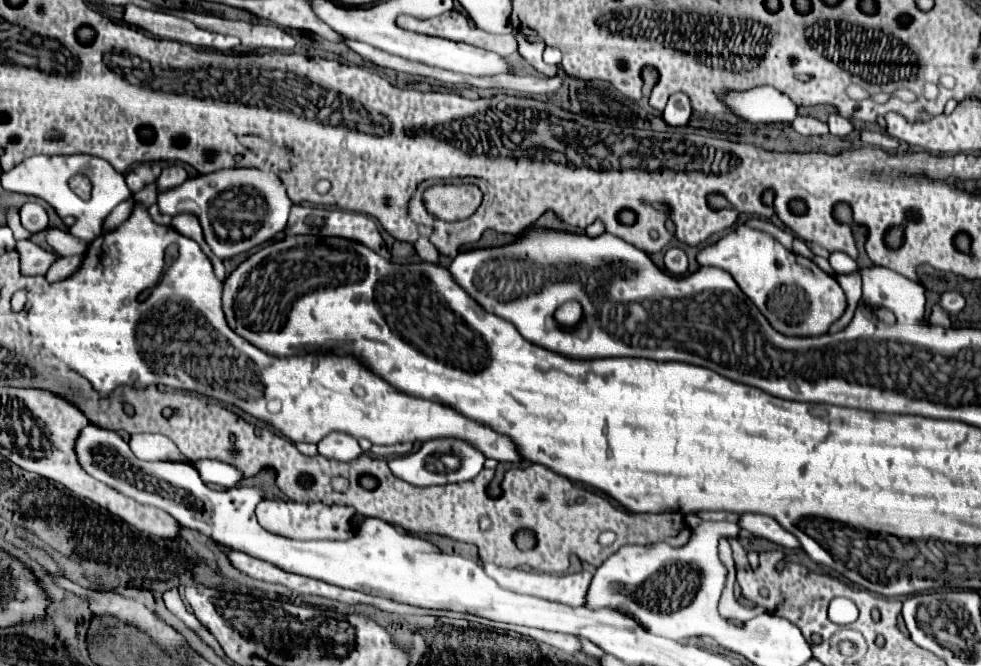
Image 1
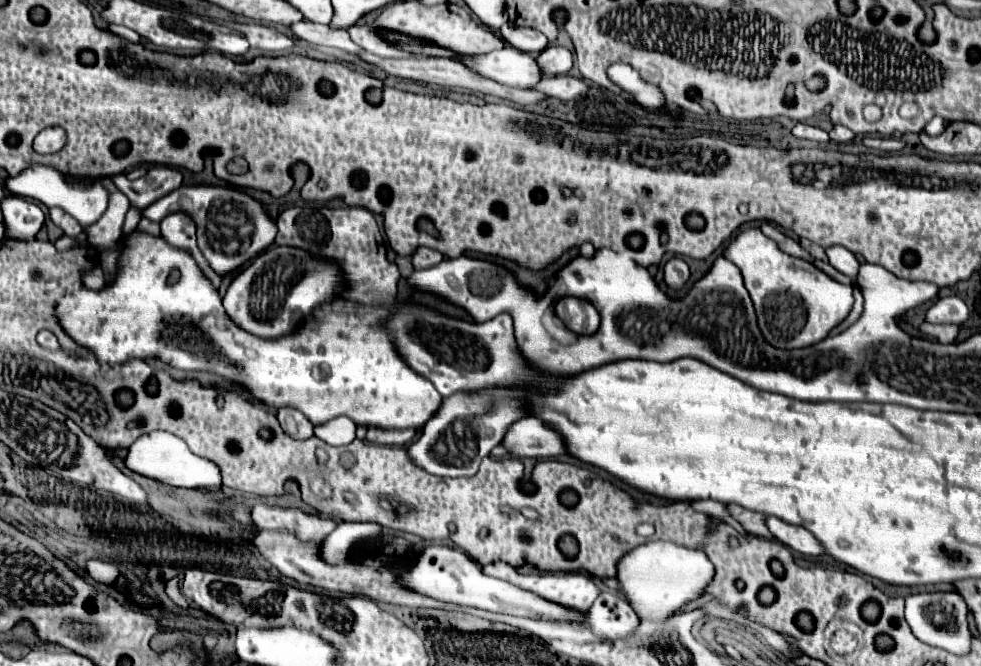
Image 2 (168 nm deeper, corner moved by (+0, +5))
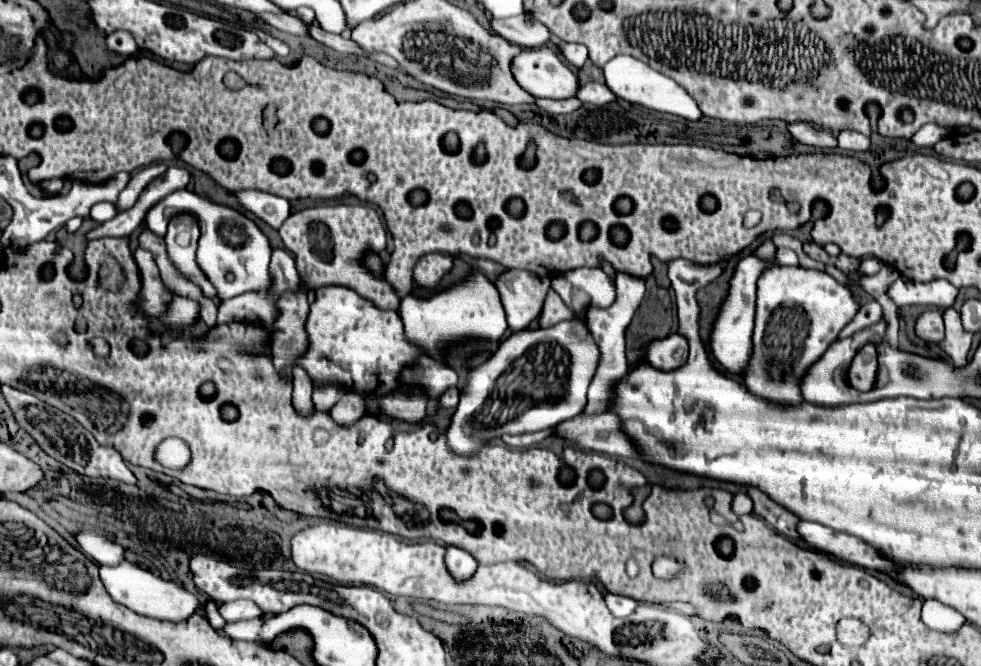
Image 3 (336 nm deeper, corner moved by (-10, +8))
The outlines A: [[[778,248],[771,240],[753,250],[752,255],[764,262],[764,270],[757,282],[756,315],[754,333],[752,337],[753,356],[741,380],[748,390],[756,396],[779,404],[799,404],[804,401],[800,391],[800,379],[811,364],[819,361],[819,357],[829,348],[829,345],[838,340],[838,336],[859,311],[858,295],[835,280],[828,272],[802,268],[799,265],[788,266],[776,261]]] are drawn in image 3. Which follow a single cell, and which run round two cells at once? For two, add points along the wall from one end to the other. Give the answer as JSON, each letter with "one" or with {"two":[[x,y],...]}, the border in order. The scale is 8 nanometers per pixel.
{"A":"one"}

